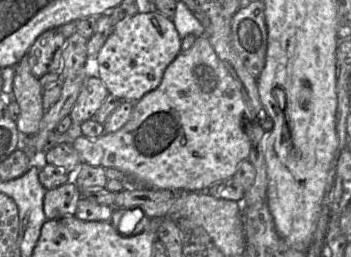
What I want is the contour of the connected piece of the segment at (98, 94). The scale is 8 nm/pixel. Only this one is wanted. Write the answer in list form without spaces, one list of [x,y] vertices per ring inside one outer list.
[[[92,72],[84,82],[70,113],[73,126],[79,126],[83,122],[92,119],[108,95],[109,92],[104,83]]]

